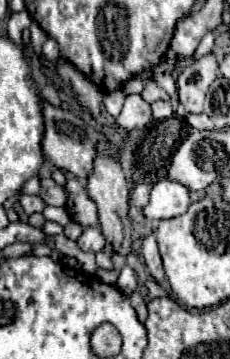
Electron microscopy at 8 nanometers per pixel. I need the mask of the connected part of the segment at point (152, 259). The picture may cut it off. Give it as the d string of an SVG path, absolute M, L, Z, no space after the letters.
M154 232L148 238L144 238L142 256L144 256L144 262L146 262L152 278L158 280L158 282L164 282L164 268L162 268L162 260L160 260L158 242L156 242L156 234Z

